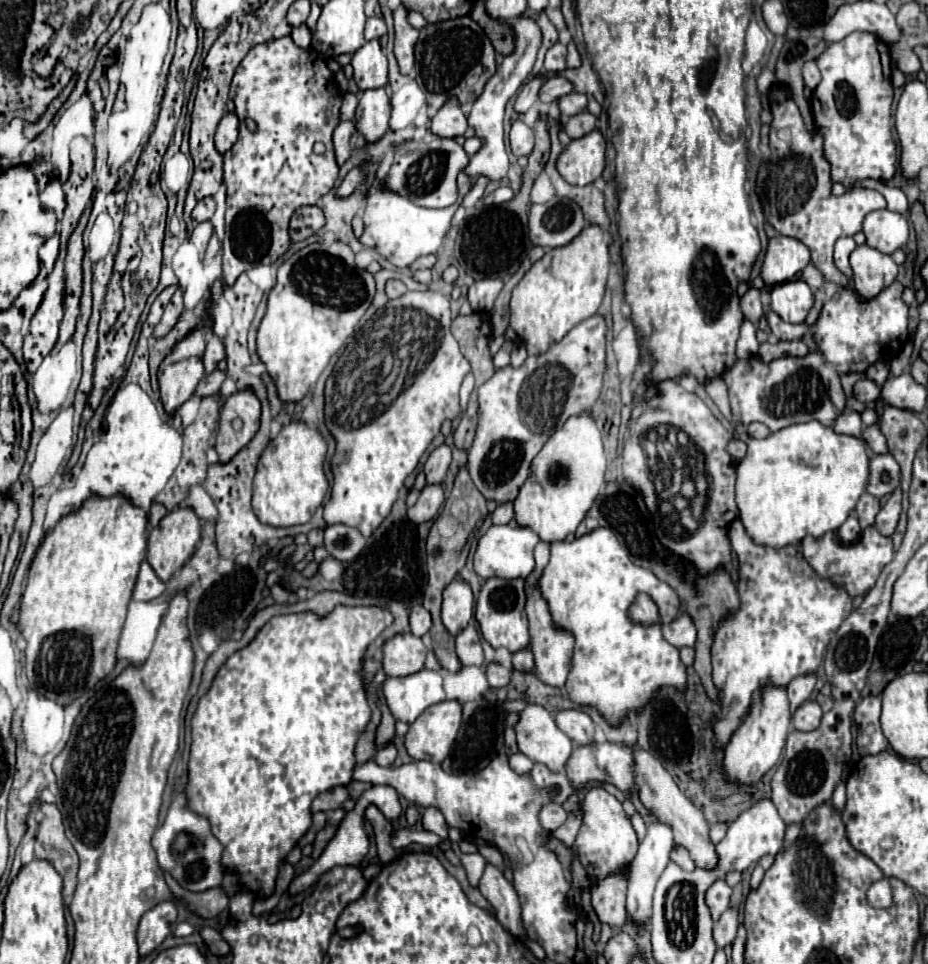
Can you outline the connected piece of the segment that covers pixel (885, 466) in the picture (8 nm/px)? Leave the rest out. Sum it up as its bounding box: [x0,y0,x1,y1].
[867,454,899,498]

